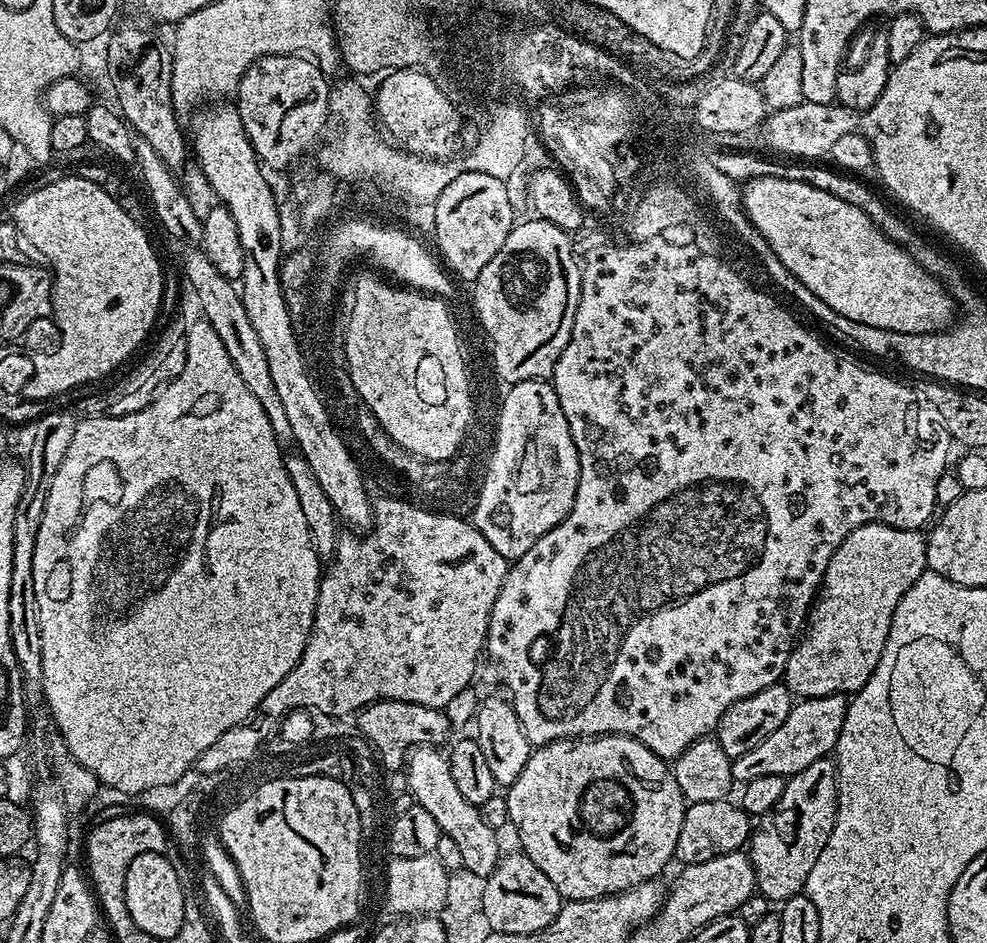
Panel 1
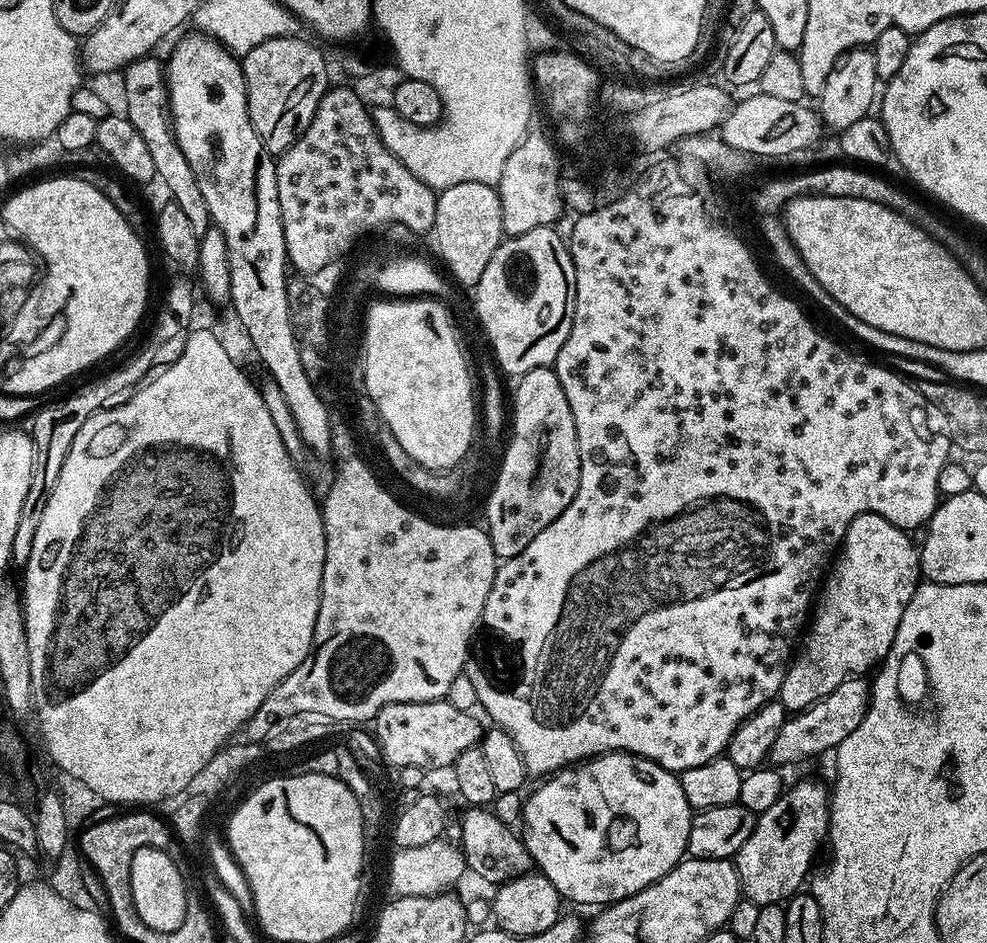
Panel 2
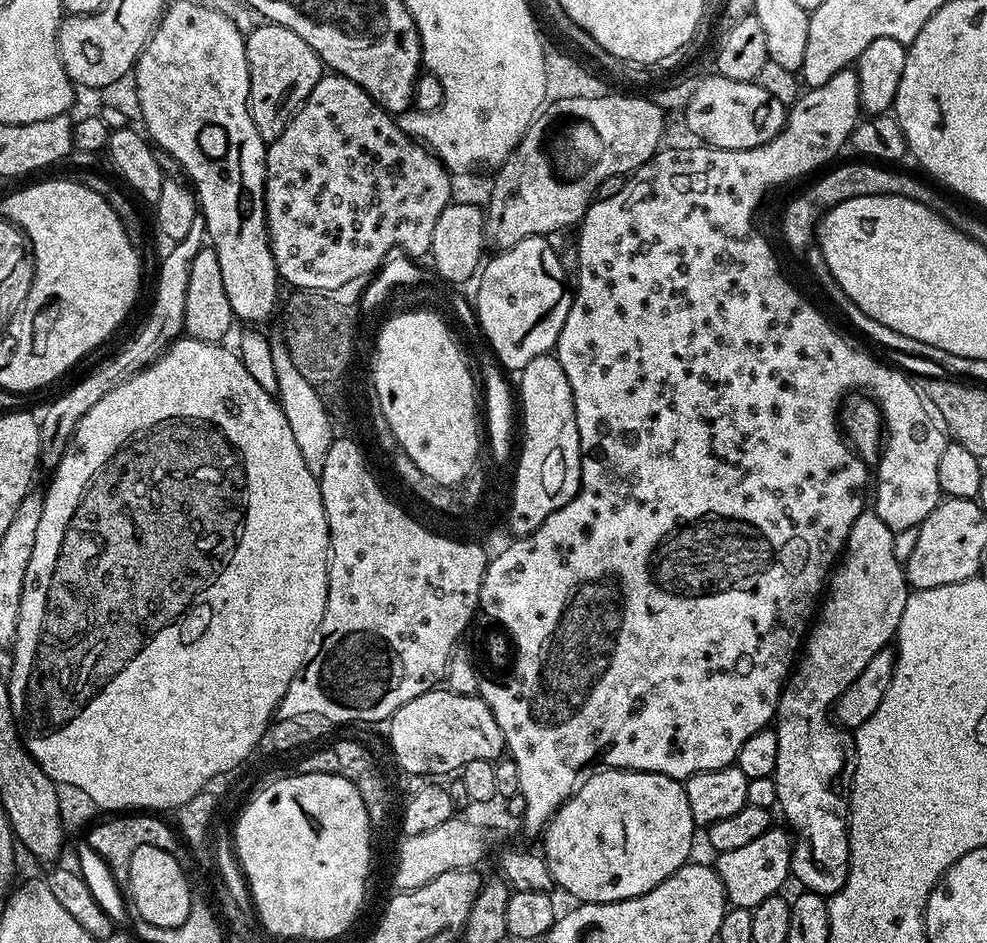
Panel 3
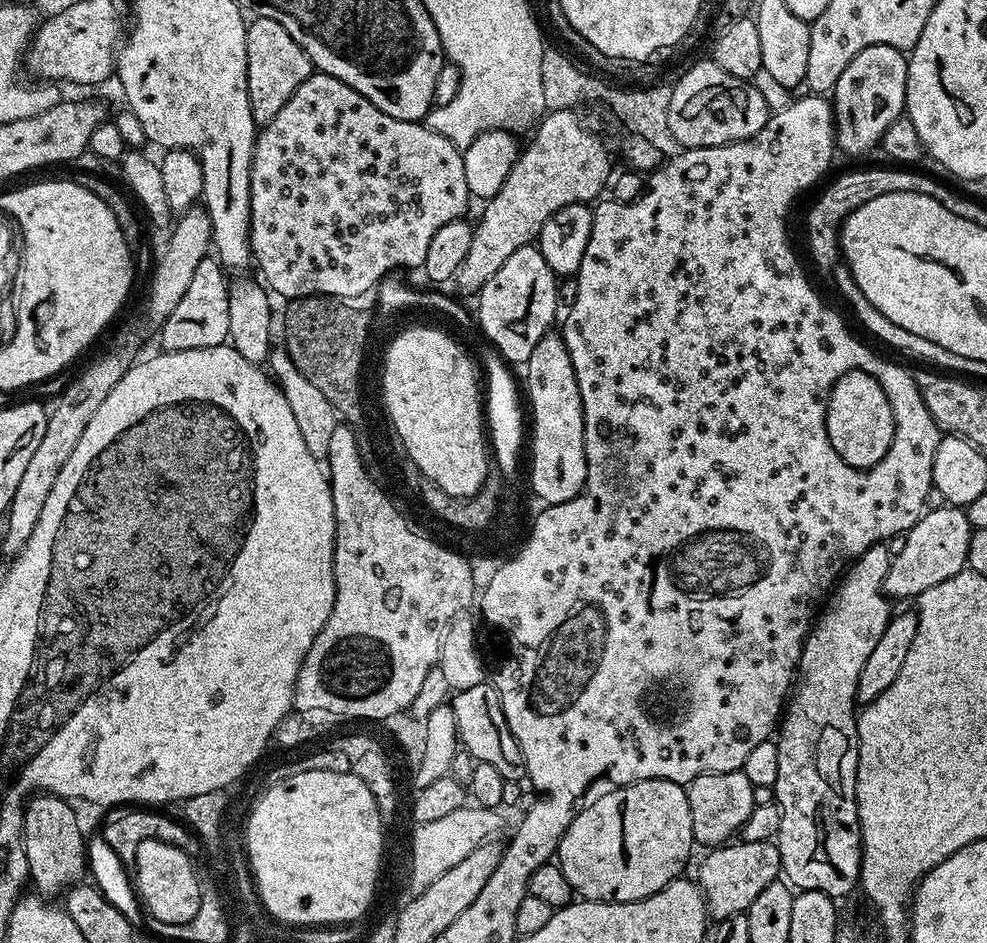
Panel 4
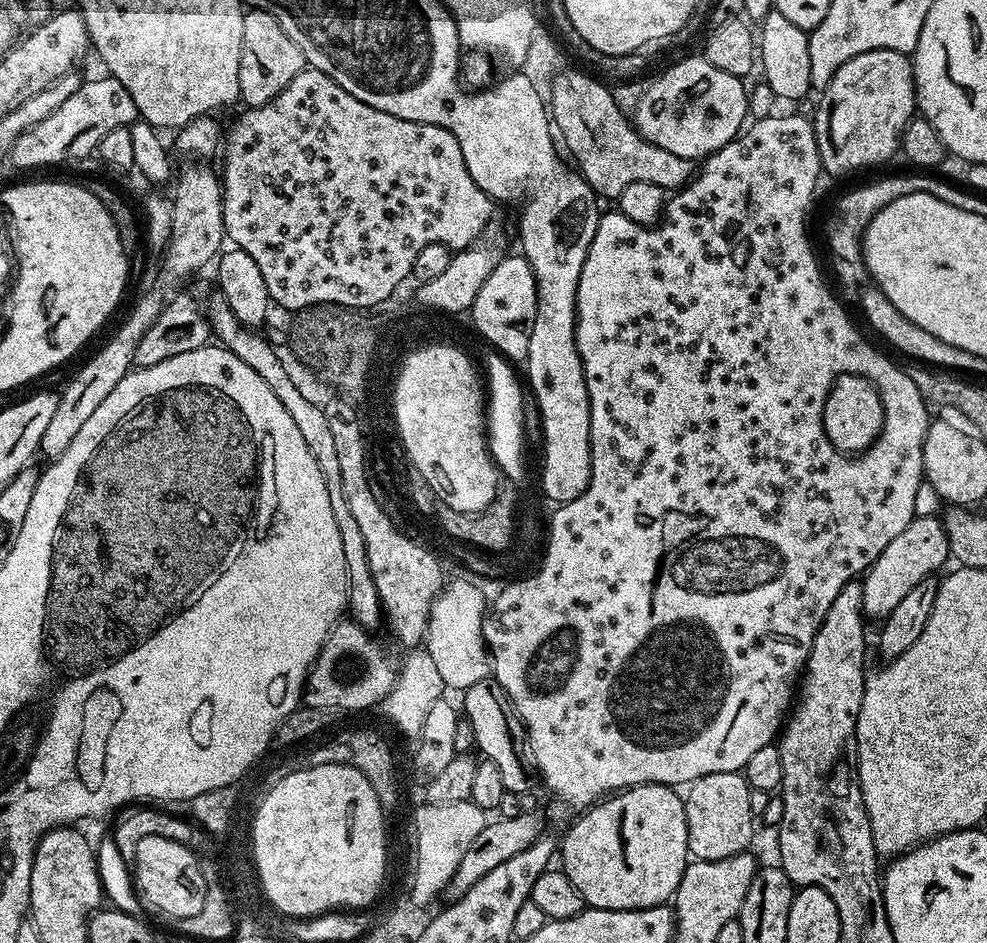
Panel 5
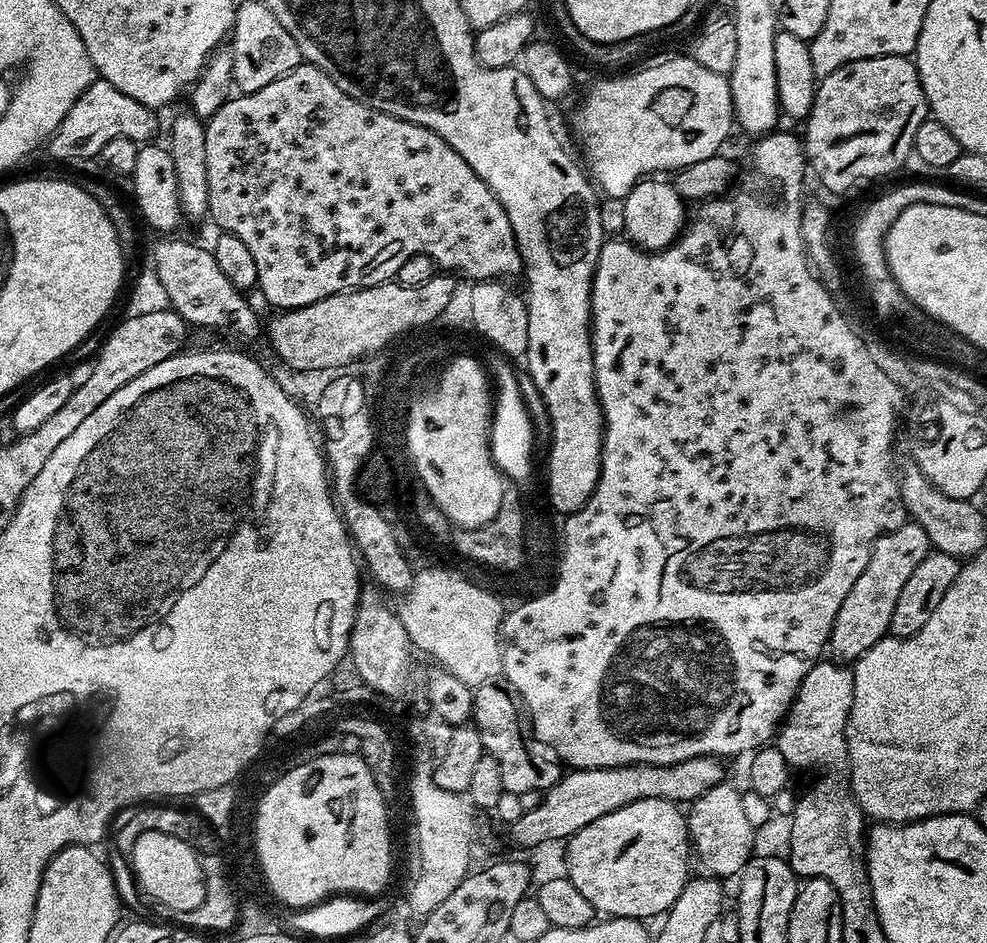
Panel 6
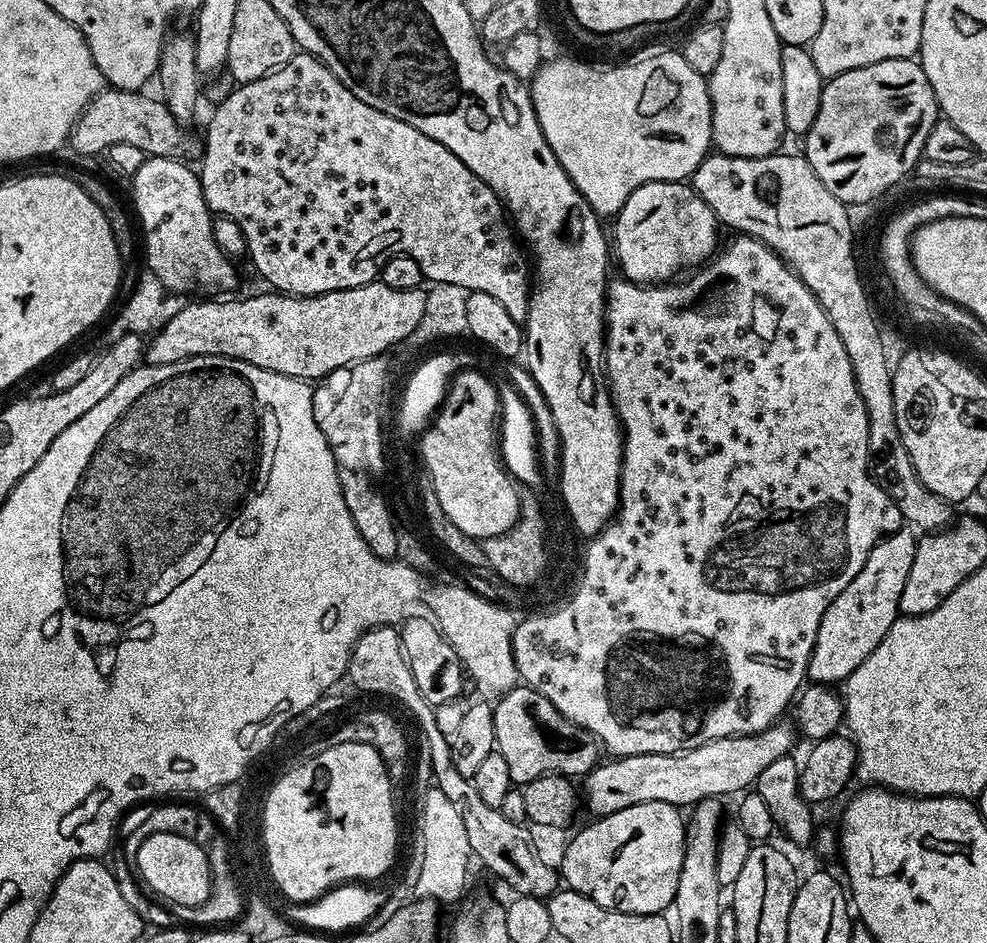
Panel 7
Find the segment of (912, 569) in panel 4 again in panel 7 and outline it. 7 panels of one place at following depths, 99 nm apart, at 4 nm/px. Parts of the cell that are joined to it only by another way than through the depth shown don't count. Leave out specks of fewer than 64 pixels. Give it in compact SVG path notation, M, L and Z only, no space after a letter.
M902 526L897 532L891 532L872 547L862 570L854 574L854 582L850 582L850 586L846 586L846 590L842 590L842 594L838 594L838 598L834 598L834 602L826 606L826 614L822 614L818 636L814 638L814 650L810 654L808 663L807 679L809 681L825 686L839 685L847 680L850 674L854 674L854 670L858 670L858 666L862 666L862 662L870 658L874 646L878 646L878 642L886 638L886 630L890 630L890 626L901 615L900 595L902 586L906 586L910 566L914 566L917 543L917 533L911 527Z

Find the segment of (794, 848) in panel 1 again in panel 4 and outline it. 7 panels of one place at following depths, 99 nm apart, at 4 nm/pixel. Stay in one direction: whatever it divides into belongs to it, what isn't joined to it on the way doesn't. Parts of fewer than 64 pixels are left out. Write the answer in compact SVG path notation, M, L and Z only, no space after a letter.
M773 841L729 842L703 853L704 861L694 873L704 899L708 902L708 915L713 921L730 918L730 914L747 913L750 902L781 875L780 855Z

